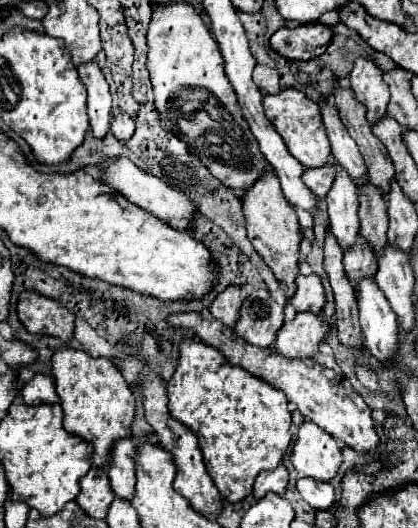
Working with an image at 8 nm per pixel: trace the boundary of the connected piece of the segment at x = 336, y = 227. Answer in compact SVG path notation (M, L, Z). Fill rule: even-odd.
M332 164L336 168L336 184L332 184L326 204L328 204L328 218L330 218L330 230L338 238L342 248L348 248L360 228L358 222L358 194L356 184L344 176L344 168L340 164Z

